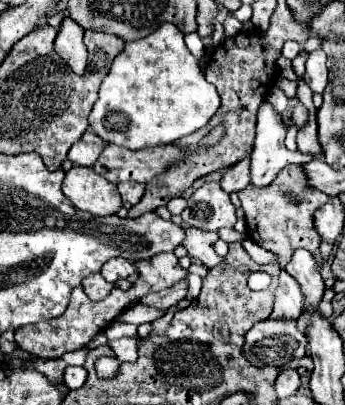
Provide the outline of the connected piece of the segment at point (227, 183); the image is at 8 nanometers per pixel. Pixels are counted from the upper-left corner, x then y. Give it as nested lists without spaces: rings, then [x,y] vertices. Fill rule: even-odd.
[[[244,156],[234,166],[230,166],[220,184],[226,192],[238,192],[246,184],[250,184],[250,156]]]

